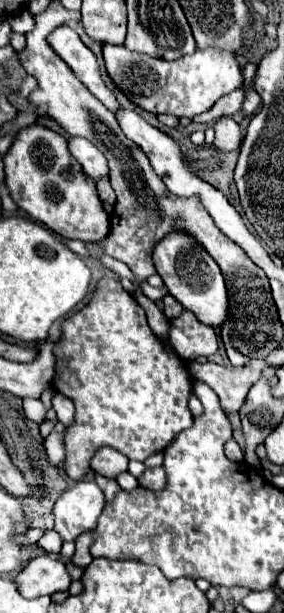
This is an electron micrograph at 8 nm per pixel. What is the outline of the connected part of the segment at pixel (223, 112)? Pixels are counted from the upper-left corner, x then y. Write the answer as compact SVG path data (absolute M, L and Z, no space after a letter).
M243 84L239 89L220 98L209 111L195 116L194 118L180 118L182 126L188 126L192 123L202 124L217 120L222 116L232 116L241 109L245 98L246 84Z

